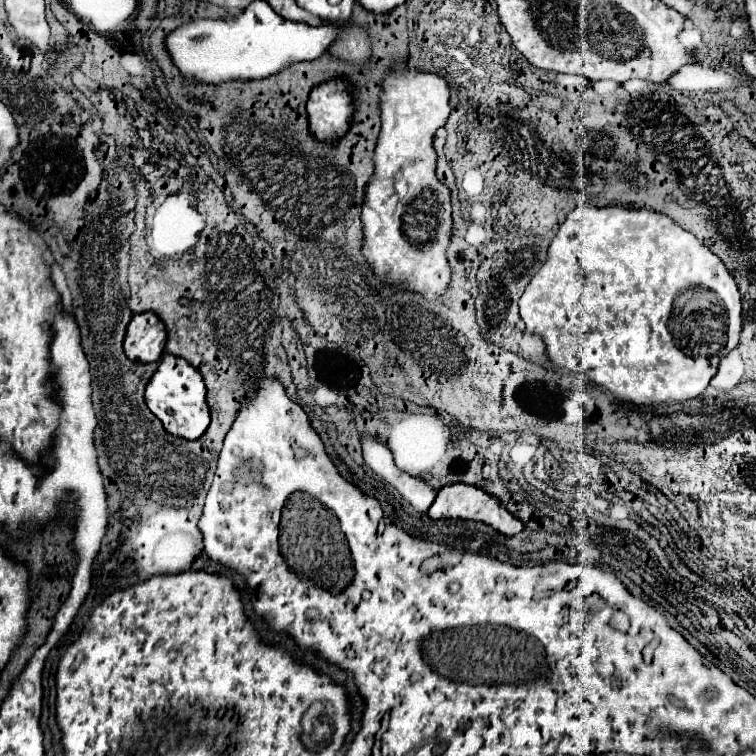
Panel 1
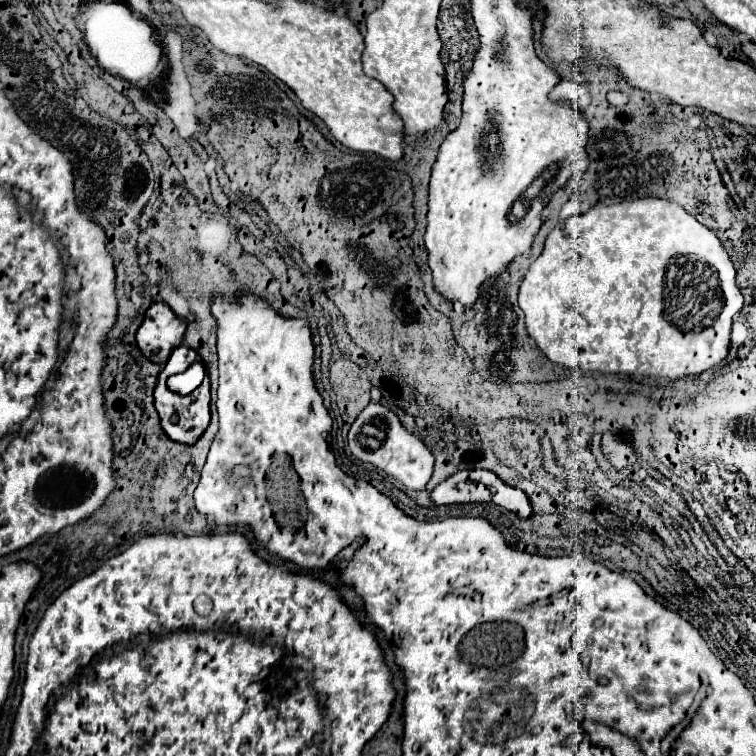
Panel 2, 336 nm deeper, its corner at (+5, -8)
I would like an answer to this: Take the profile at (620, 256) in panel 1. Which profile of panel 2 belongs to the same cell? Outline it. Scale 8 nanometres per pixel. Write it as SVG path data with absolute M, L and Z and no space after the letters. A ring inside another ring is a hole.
M640 198L632 202L622 202L614 206L594 206L584 214L576 214L566 222L560 222L546 238L542 254L534 260L530 270L526 272L518 302L526 314L526 330L528 336L536 342L536 346L556 364L576 368L580 372L600 372L600 374L626 374L626 376L650 376L664 380L682 380L694 378L704 370L720 364L728 356L730 348L730 326L732 318L742 310L742 294L736 286L734 278L736 270L732 260L716 234L702 226L692 214L688 214L680 204L666 202L660 198Z

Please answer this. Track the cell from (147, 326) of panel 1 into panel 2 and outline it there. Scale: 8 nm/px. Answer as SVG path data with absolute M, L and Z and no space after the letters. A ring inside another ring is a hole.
M154 302L144 316L136 332L136 344L140 352L156 362L164 364L174 348L180 346L184 338L184 322L164 302Z

